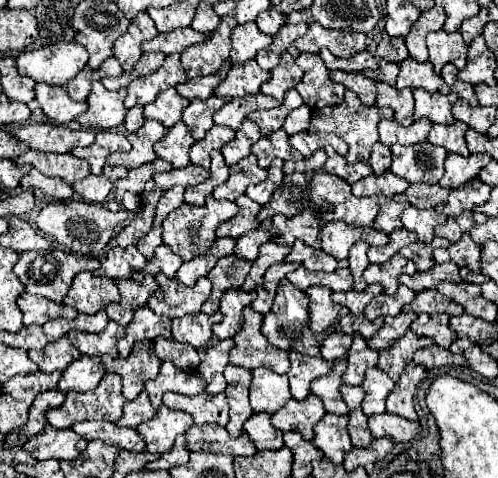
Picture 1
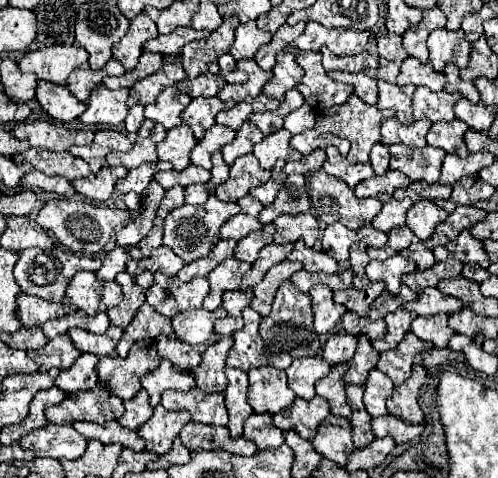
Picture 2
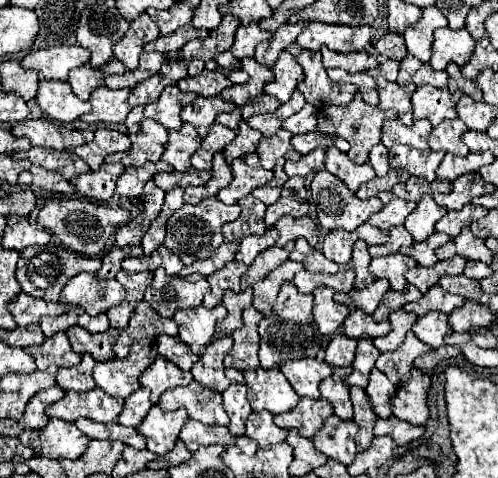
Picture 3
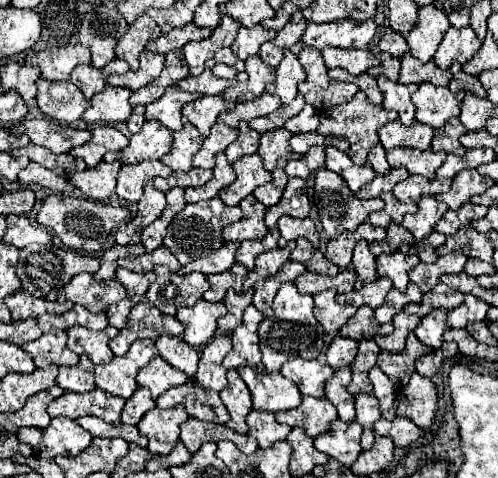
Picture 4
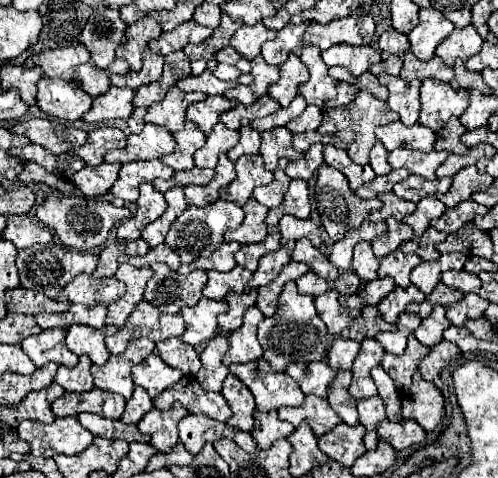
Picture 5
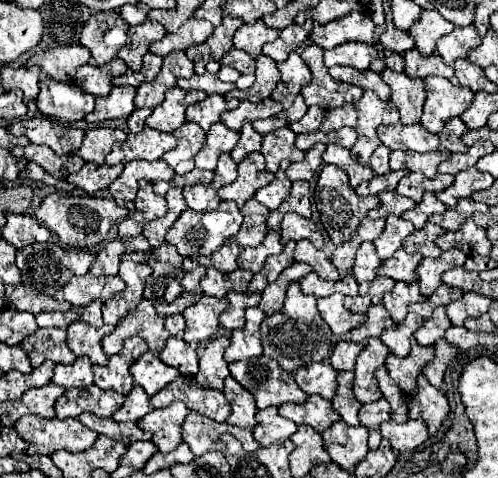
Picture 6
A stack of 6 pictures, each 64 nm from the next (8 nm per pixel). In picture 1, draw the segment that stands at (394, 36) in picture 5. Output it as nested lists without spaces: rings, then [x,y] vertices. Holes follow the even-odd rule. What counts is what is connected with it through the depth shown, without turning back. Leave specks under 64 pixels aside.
[[[386,36],[386,38],[380,40],[376,54],[386,62],[396,62],[396,64],[400,64],[402,60],[408,58],[408,50],[404,46],[404,40],[392,38],[392,36]]]

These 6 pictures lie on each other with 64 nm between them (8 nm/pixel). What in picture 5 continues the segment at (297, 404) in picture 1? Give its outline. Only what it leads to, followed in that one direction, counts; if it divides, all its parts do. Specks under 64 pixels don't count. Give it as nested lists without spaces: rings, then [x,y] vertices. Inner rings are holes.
[[[306,396],[304,404],[296,406],[296,408],[280,408],[278,418],[286,420],[294,426],[300,426],[302,422],[306,422],[306,424],[310,424],[310,428],[314,430],[316,436],[322,436],[324,432],[328,432],[330,428],[334,428],[336,424],[342,422],[338,418],[338,414],[330,408],[328,400],[318,398],[318,396]]]

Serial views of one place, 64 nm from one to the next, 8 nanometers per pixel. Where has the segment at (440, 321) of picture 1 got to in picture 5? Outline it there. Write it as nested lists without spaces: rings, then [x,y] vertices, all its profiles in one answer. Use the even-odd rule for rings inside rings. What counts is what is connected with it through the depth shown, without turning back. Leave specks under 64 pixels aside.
[[[436,306],[432,310],[432,314],[428,318],[422,320],[422,324],[414,330],[414,336],[418,338],[418,342],[422,342],[424,346],[432,348],[442,340],[442,332],[450,326],[450,322],[446,320],[446,308],[444,306]]]

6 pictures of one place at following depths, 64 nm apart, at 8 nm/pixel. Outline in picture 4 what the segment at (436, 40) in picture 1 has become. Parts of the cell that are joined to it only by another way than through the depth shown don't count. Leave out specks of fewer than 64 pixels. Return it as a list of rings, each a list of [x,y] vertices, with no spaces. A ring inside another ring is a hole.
[[[470,26],[466,28],[450,28],[444,34],[444,40],[440,42],[436,54],[434,54],[434,62],[440,68],[448,68],[454,60],[464,64],[468,62],[478,50],[480,50],[482,40],[476,36],[476,32],[472,32]]]

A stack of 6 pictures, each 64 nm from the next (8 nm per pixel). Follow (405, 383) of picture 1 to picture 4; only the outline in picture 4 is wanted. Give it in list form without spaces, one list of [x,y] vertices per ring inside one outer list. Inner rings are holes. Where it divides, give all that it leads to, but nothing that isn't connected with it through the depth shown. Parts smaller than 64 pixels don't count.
[[[414,372],[408,386],[398,394],[398,416],[410,418],[414,424],[428,430],[436,420],[436,410],[436,386],[428,378]]]

